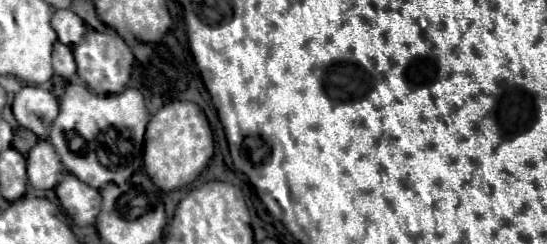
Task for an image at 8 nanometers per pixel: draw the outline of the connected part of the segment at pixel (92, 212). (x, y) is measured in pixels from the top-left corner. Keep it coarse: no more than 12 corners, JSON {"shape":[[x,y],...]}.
{"shape":[[75,175],[55,187],[75,225],[93,225],[101,209],[97,189]]}

